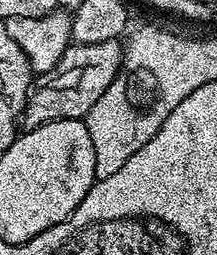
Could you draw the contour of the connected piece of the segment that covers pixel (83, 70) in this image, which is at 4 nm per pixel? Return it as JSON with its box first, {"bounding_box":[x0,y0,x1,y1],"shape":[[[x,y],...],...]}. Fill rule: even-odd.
{"bounding_box":[21,38,124,130],"shape":[[[117,38],[87,46],[70,45],[64,52],[64,56],[60,56],[56,68],[52,68],[46,74],[39,74],[33,79],[30,98],[26,102],[26,107],[22,109],[21,129],[34,130],[37,126],[56,120],[85,119],[92,104],[96,104],[96,100],[104,96],[108,84],[116,80],[116,76],[122,70],[123,57],[124,46]]]}

